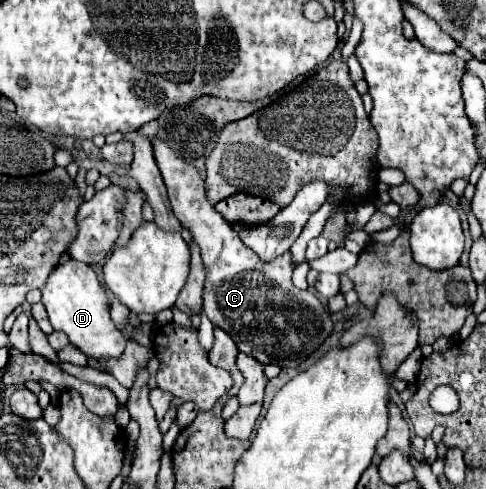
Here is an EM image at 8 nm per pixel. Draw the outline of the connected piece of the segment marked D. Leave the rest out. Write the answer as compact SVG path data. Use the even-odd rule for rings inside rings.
M78 260L62 262L42 286L42 304L46 306L54 330L62 330L70 338L70 344L74 344L86 356L98 360L104 356L116 358L124 352L128 338L124 338L110 320L106 290L100 286L94 270L88 264L80 264Z

